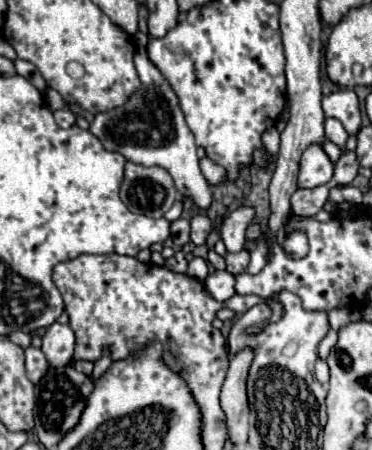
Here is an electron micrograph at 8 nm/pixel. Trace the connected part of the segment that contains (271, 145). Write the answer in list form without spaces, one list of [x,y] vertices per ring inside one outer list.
[[[269,128],[269,130],[263,134],[263,144],[265,144],[265,148],[269,150],[269,156],[275,158],[275,154],[277,154],[277,150],[279,150],[279,132],[277,132],[277,128]]]

